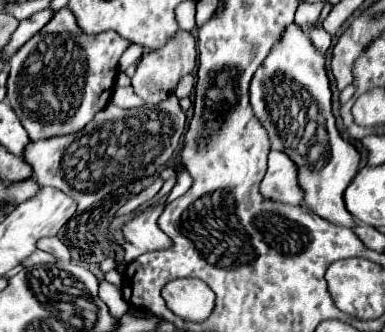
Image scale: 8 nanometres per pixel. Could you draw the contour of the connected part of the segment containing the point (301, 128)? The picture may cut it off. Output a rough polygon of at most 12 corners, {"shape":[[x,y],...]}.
{"shape":[[297,24],[251,80],[303,204],[359,226],[343,192],[359,152],[331,114],[325,58]]}

